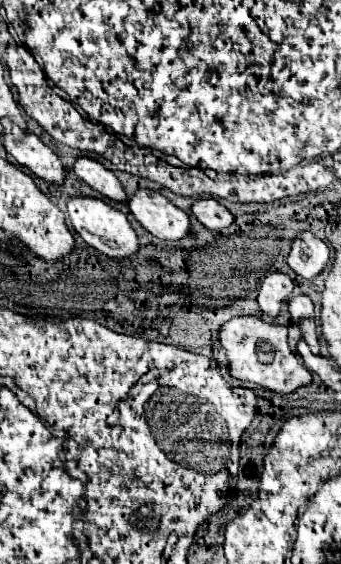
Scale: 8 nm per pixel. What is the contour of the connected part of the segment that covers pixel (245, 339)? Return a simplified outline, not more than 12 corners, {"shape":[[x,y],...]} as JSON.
{"shape":[[232,317],[218,339],[236,379],[278,393],[312,381],[288,331]]}

